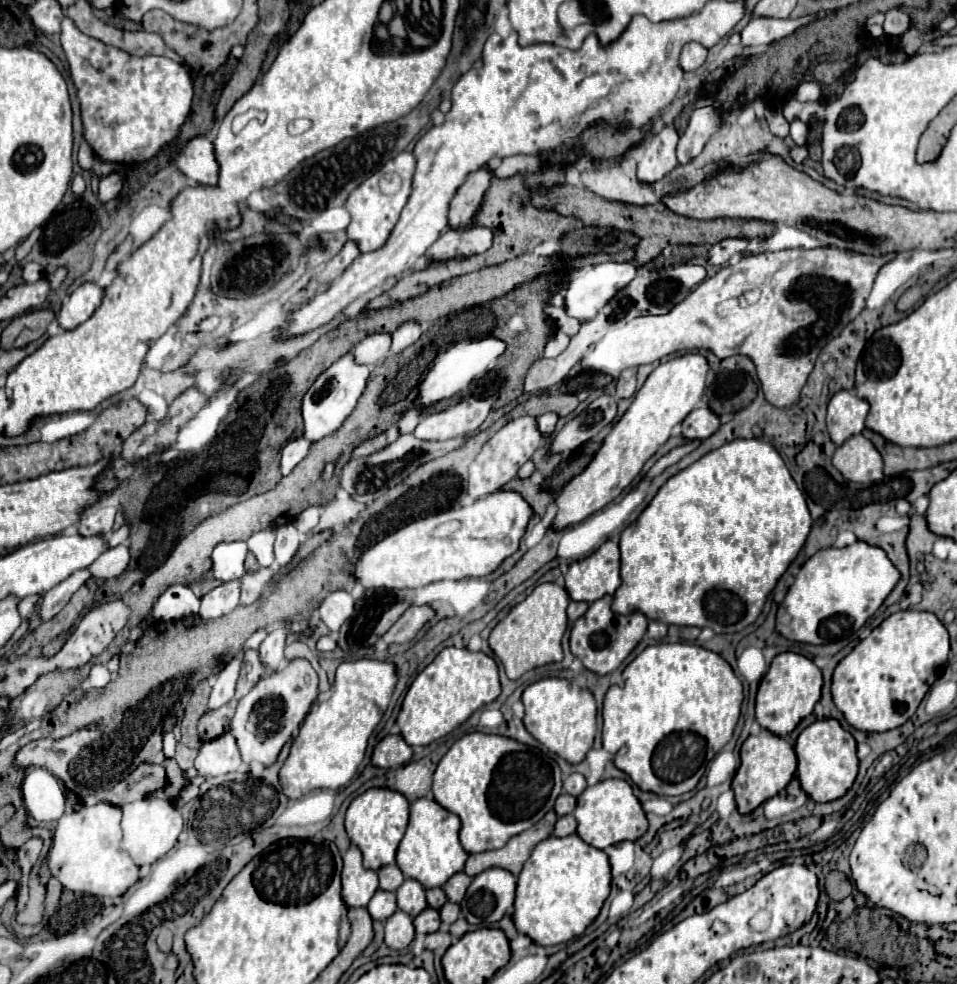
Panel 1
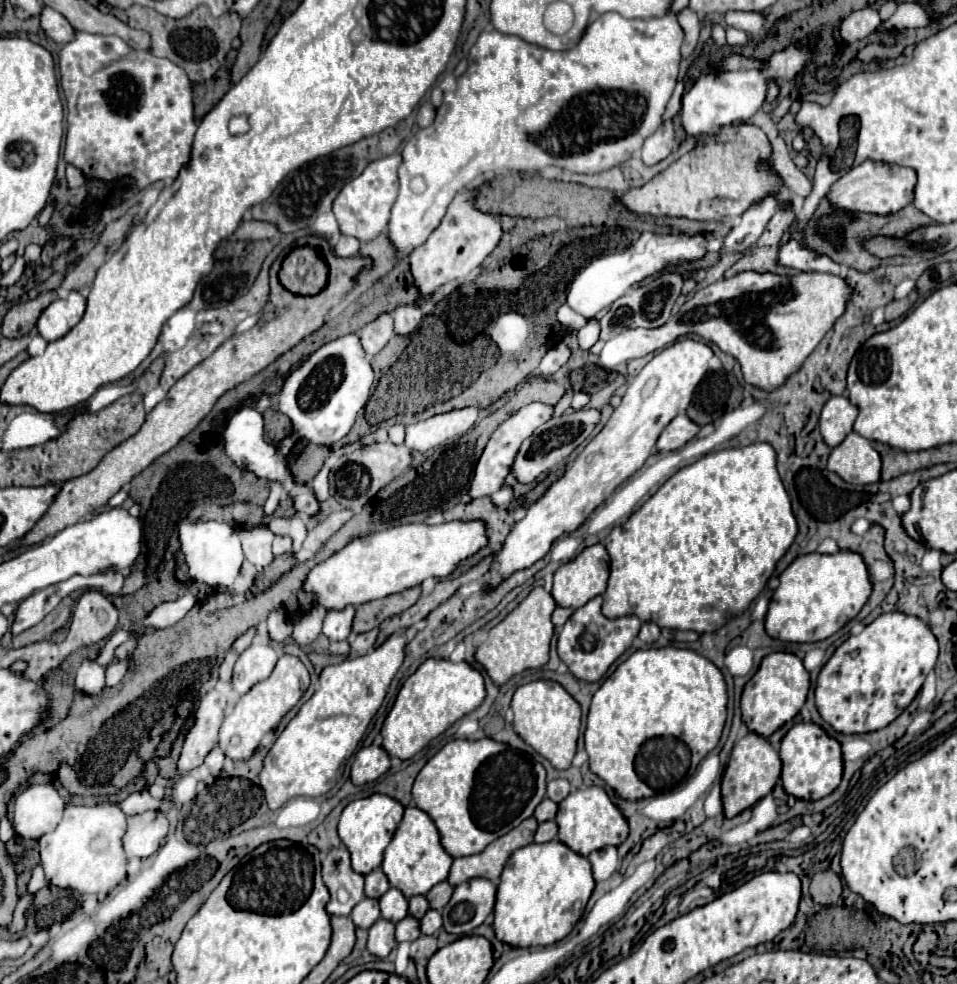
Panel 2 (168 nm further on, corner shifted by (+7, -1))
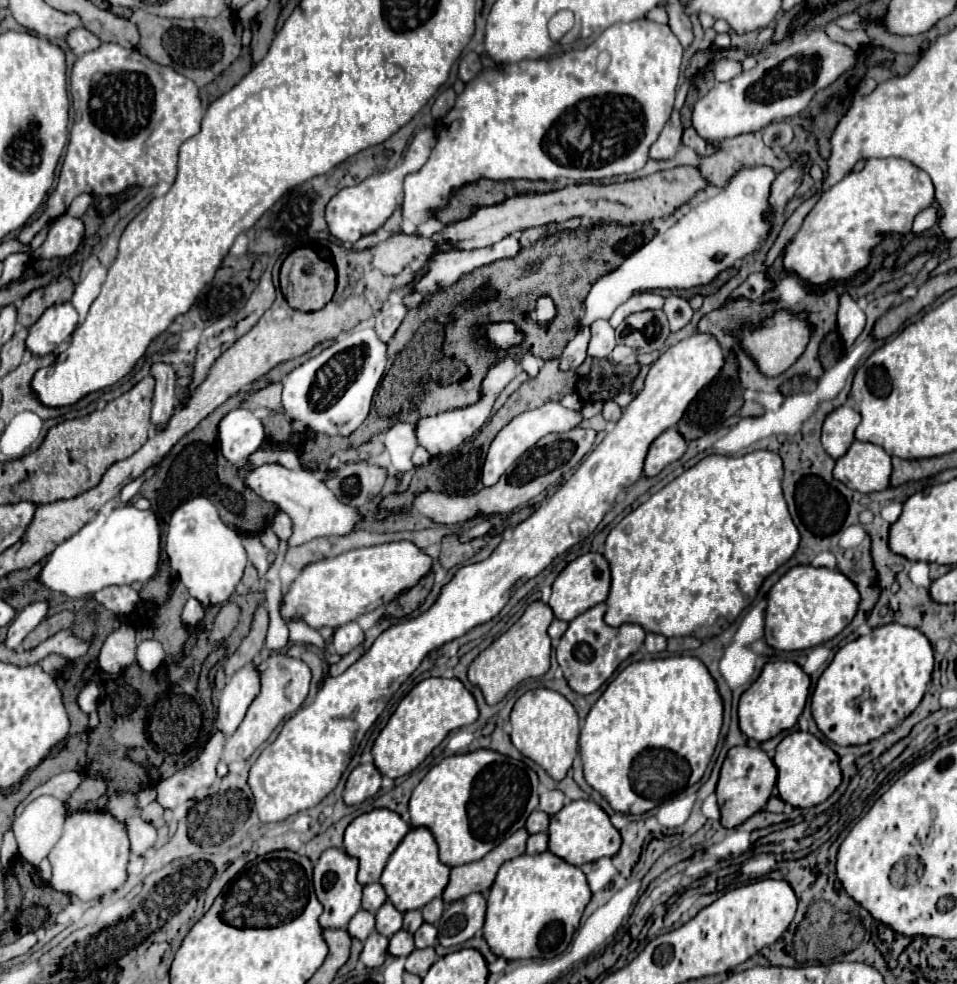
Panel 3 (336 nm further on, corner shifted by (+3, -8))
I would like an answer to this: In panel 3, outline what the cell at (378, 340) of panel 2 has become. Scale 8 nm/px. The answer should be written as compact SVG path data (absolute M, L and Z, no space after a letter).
M395 303L395 305L383 307L375 315L375 331L377 331L377 335L383 341L389 341L393 337L393 333L397 331L397 327L401 325L405 315L407 315L407 307L403 303Z

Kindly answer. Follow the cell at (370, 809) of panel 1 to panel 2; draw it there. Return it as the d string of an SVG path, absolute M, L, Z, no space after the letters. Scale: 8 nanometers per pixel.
M371 794L367 798L353 800L345 806L339 818L339 838L351 852L351 866L359 874L369 874L379 868L383 862L383 854L387 844L391 842L399 822L403 818L403 806L385 794Z

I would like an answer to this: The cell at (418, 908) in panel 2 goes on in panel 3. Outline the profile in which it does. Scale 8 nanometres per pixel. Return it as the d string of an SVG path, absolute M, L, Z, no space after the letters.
M407 911L407 913L403 915L403 929L405 929L405 931L415 933L421 925L423 925L421 911Z

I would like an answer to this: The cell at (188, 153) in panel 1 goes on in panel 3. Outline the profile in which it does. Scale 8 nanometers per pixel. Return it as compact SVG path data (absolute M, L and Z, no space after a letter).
M103 43L99 49L81 55L71 71L71 95L75 121L69 133L69 145L65 161L61 167L57 189L45 201L45 211L31 225L23 227L19 233L21 243L29 243L39 231L43 231L51 221L65 215L67 207L77 195L89 193L95 197L117 195L129 185L153 187L159 181L173 183L177 175L177 155L183 141L199 133L199 123L203 119L199 89L191 79L163 67L137 49L125 49L117 43Z

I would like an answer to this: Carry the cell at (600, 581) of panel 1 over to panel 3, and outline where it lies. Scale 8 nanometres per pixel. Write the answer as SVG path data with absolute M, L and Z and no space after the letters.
M585 553L577 559L573 559L553 581L553 593L549 599L549 607L561 621L573 621L583 611L595 607L597 603L605 601L609 595L611 575L609 575L609 563L601 553Z

